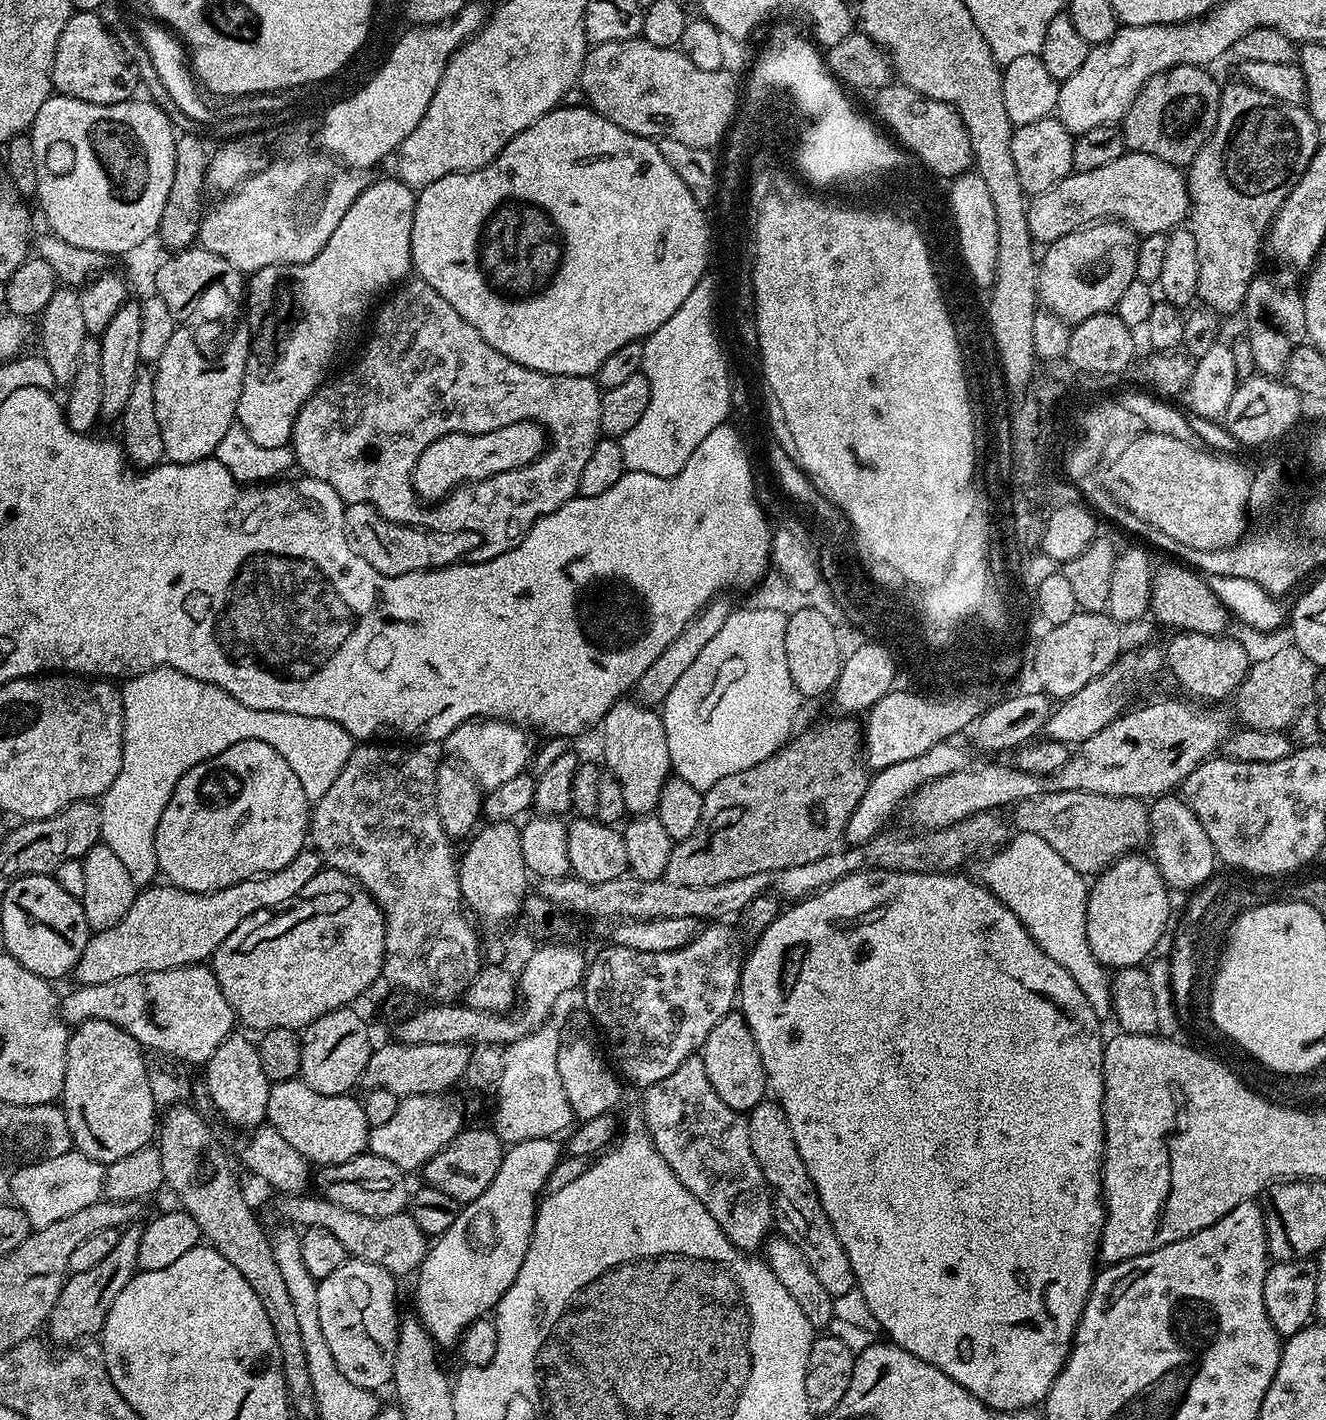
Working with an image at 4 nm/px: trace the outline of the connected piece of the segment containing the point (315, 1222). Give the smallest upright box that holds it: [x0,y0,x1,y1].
[272,1194,429,1278]

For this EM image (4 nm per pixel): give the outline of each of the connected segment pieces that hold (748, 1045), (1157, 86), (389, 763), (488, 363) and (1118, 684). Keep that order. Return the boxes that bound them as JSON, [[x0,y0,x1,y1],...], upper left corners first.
[[702,1011,765,1113],[1122,64,1222,166],[309,742,462,932],[290,278,602,564],[1046,648,1166,746]]

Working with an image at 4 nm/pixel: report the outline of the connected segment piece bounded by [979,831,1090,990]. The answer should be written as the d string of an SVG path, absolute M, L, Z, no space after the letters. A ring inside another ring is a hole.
M1017 831L1003 848L991 853L981 864L984 865L980 868L979 879L984 887L1013 912L1018 922L1032 935L1038 947L1047 956L1054 958L1054 962L1058 962L1058 966L1062 966L1062 970L1066 970L1066 974L1070 974L1074 982L1078 982L1078 990L1083 990L1089 881L1081 876L1078 870L1074 870L1074 866L1070 866L1070 862L1066 862L1066 858L1062 858L1058 850L1053 850L1043 838L1038 838L1038 834L1029 832Z

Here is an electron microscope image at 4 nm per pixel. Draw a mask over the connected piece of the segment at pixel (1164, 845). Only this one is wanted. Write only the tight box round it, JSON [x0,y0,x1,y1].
[1148,795,1218,894]

